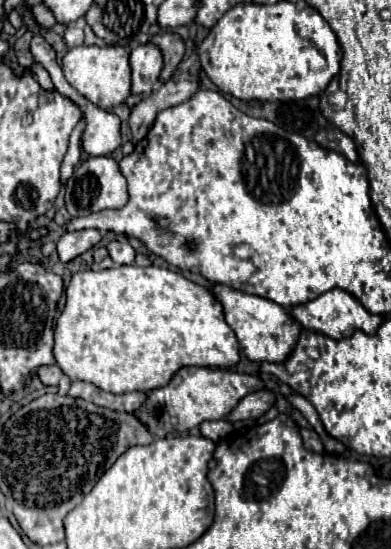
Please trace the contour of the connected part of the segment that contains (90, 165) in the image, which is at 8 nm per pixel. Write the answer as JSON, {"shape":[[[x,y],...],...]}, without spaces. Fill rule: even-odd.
{"shape":[[[90,157],[74,169],[74,175],[64,185],[66,209],[72,217],[84,217],[110,207],[124,207],[128,201],[126,179],[112,157]]]}

